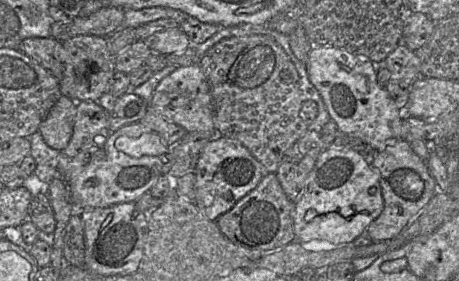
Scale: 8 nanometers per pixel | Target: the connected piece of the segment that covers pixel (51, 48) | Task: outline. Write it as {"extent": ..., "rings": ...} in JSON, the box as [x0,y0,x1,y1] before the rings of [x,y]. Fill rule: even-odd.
{"extent":[18,38,63,81],"rings":[[[26,38],[18,49],[46,68],[59,81],[63,76],[62,44],[54,38]]]}

